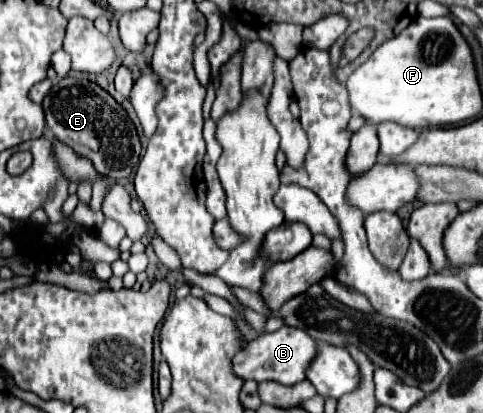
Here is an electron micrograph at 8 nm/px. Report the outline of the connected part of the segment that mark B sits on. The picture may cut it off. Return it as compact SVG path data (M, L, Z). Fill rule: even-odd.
M280 327L274 333L262 333L258 339L246 345L246 349L238 351L232 359L232 369L242 379L254 381L278 381L282 385L296 385L306 379L306 371L318 355L318 343L296 327Z

